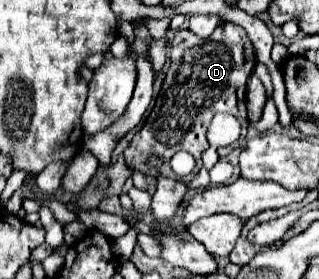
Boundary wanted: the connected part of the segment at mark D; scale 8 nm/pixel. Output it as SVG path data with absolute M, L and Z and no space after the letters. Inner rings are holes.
M223 22L215 32L203 40L191 30L181 30L171 42L171 66L165 76L161 94L149 114L145 126L133 136L131 144L125 150L125 162L143 174L167 174L181 182L191 182L191 178L201 170L201 154L209 148L206 133L209 122L217 112L231 112L241 122L241 136L247 134L247 110L245 110L245 90L247 80L255 68L255 50L245 30L233 22ZM185 150L195 158L195 168L189 176L179 178L169 166L169 160L175 152ZM151 156L161 156L163 164L151 168L147 160Z

